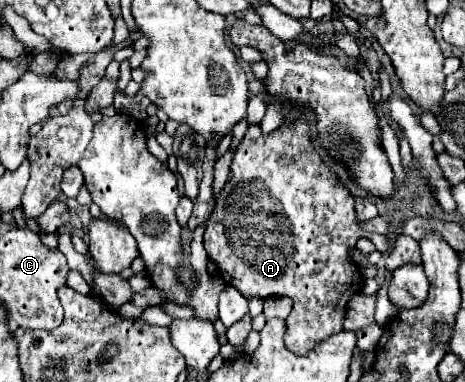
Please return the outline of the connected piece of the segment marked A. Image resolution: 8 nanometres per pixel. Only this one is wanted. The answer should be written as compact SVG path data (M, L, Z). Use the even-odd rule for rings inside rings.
M306 110L300 112L300 115L294 122L274 130L272 134L264 136L262 130L260 130L260 124L252 124L248 126L242 142L238 144L236 148L236 154L234 154L234 160L232 160L232 166L230 166L230 176L228 176L228 182L224 184L224 188L220 190L218 198L216 198L216 206L206 222L206 232L204 232L204 248L208 252L208 258L214 260L218 264L218 270L224 278L224 282L230 282L234 288L238 288L242 292L242 296L250 298L250 296L260 296L260 298L270 298L270 296L288 296L292 298L294 302L294 310L292 314L286 318L286 348L298 356L304 356L308 354L320 340L328 338L330 334L334 332L340 332L342 330L342 320L344 320L344 312L346 312L346 304L348 300L352 298L352 294L360 292L362 286L364 286L364 280L362 280L362 274L358 270L358 266L352 262L350 258L350 250L354 248L356 240L360 236L366 236L370 238L374 244L376 244L376 250L378 252L384 252L388 248L388 240L384 236L374 236L374 234L368 234L364 230L358 228L356 224L356 208L354 208L354 198L352 194L348 192L348 188L340 182L340 178L322 162L320 154L314 150L314 144L312 144L312 136L310 136L310 120L306 116L308 112Z

